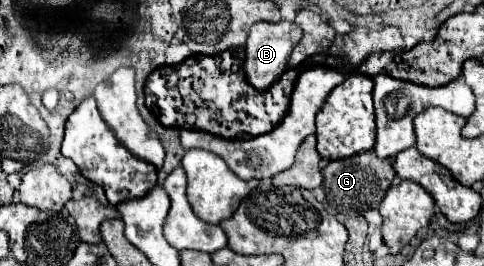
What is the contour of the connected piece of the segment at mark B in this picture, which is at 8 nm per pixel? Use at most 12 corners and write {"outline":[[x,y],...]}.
{"outline":[[292,21],[254,23],[246,75],[260,91],[288,67],[302,29]]}

